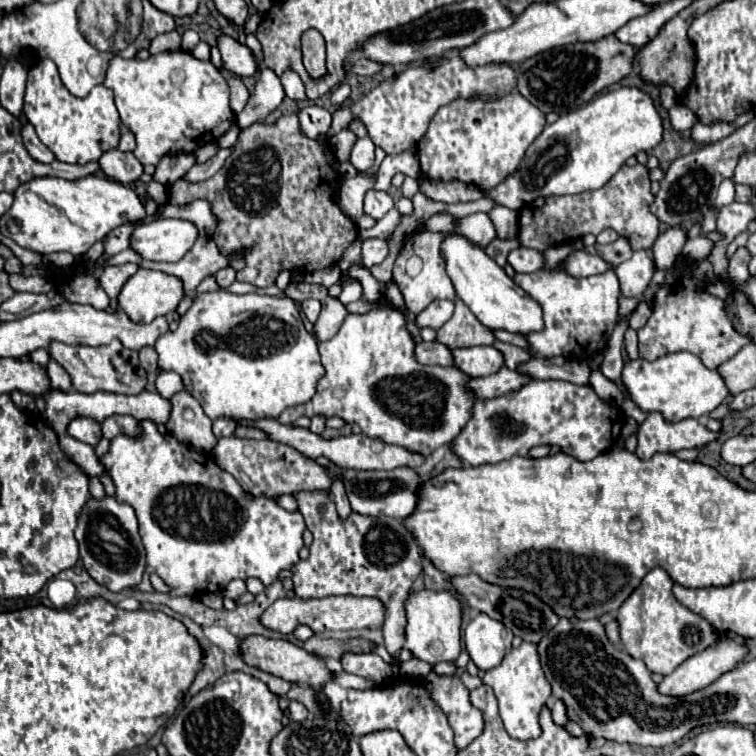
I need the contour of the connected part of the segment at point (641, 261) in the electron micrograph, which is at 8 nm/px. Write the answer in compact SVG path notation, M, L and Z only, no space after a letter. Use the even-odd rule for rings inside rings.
M648 250L634 251L629 260L621 262L615 268L615 274L621 282L621 294L623 296L641 298L643 292L647 290L651 278L653 278L653 274L655 274L652 253Z

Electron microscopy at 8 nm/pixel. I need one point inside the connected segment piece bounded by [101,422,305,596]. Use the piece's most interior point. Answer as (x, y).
(201, 529)

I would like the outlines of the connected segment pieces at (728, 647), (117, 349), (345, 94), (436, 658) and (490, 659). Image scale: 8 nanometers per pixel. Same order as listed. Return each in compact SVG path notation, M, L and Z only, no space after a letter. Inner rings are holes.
M723 636L717 646L707 648L705 652L699 652L697 656L691 656L681 666L677 666L673 674L665 676L663 682L657 684L657 690L659 694L675 698L703 690L719 676L733 670L745 654L747 648L743 644L737 644L731 638Z
M113 340L107 346L69 346L63 342L51 342L47 348L49 356L61 364L71 376L73 388L77 392L93 394L93 392L113 392L113 394L139 394L147 386L147 374L139 364L139 356L135 350L127 350L119 340Z
M342 83L339 88L331 93L331 102L337 108L340 107L350 96L351 88L349 85Z
M419 590L411 592L405 600L405 644L419 658L431 666L443 660L457 660L461 652L461 620L463 620L463 602L459 594L451 590Z
M479 614L465 628L465 646L471 660L479 670L495 668L503 656L511 650L513 632L509 632L501 622Z

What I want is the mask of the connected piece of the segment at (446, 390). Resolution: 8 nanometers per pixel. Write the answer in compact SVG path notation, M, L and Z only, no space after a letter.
M377 308L365 316L349 314L337 332L335 338L327 342L319 342L321 364L325 368L325 376L317 384L317 394L299 406L287 408L281 412L279 422L289 424L301 416L323 416L331 418L337 416L347 424L359 424L365 436L379 438L387 444L405 446L413 452L421 452L429 456L439 446L451 444L461 428L467 424L473 404L477 396L469 390L471 376L463 374L459 368L441 368L441 366L425 366L415 360L415 340L407 330L407 318L393 308Z

